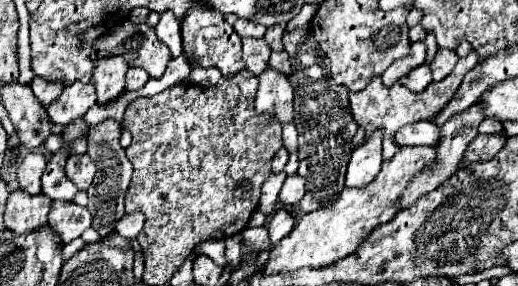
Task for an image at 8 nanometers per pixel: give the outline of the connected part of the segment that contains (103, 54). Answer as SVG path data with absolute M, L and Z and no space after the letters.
M124 20L106 36L98 38L92 58L100 60L116 54L124 56L128 66L144 68L152 78L160 78L170 62L170 52L158 40L154 28L150 24L134 24L130 20Z

